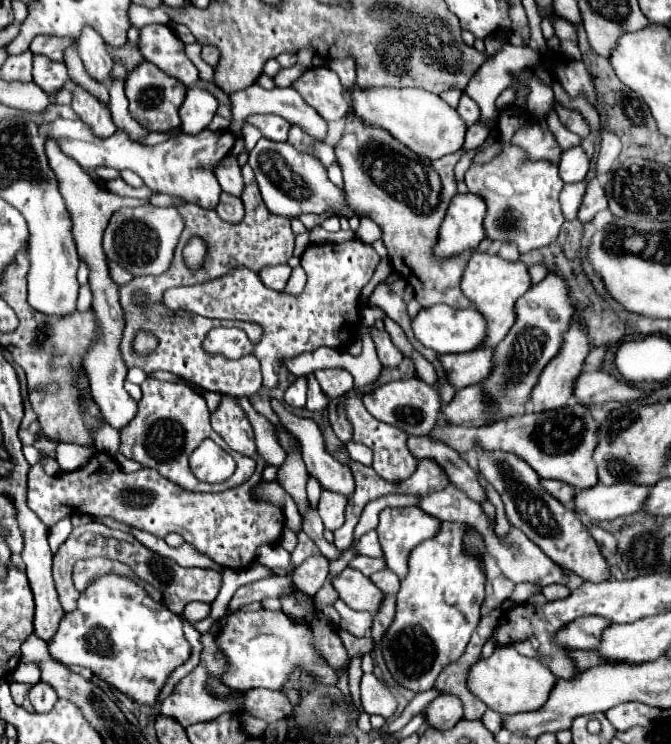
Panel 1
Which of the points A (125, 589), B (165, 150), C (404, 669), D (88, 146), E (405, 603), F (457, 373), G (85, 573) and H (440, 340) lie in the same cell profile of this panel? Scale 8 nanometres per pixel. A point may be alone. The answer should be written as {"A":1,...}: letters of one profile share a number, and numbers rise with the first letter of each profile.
{"A":1,"B":2,"C":3,"D":2,"E":3,"F":4,"G":5,"H":6}

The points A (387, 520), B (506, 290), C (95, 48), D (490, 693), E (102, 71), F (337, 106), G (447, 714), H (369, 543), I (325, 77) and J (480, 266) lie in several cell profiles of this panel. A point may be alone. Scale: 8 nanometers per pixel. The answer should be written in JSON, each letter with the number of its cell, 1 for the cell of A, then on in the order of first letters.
{"A":1,"B":2,"C":3,"D":4,"E":3,"F":5,"G":6,"H":7,"I":5,"J":2}

